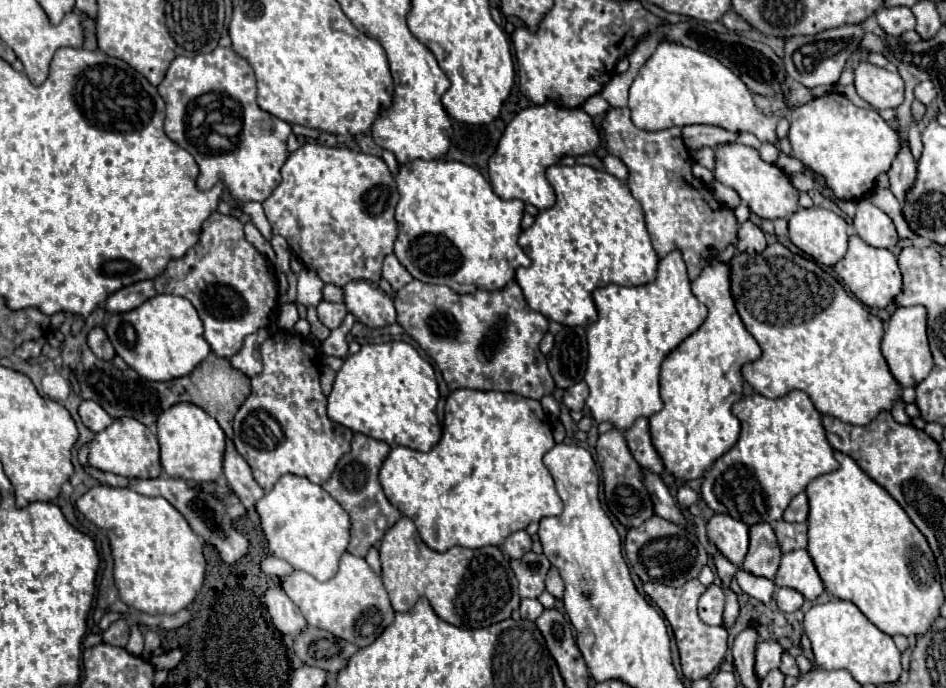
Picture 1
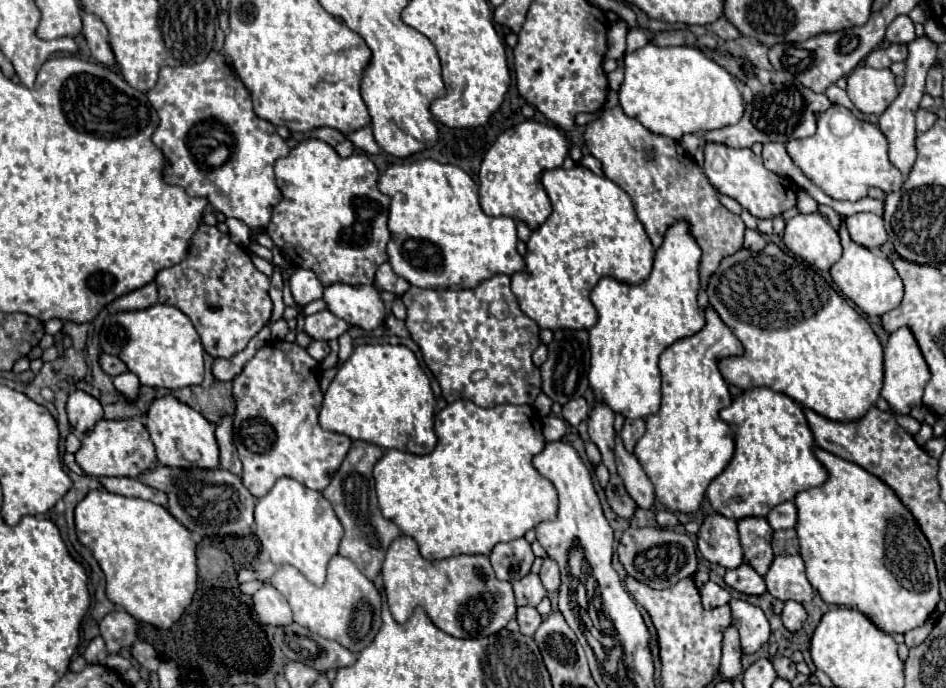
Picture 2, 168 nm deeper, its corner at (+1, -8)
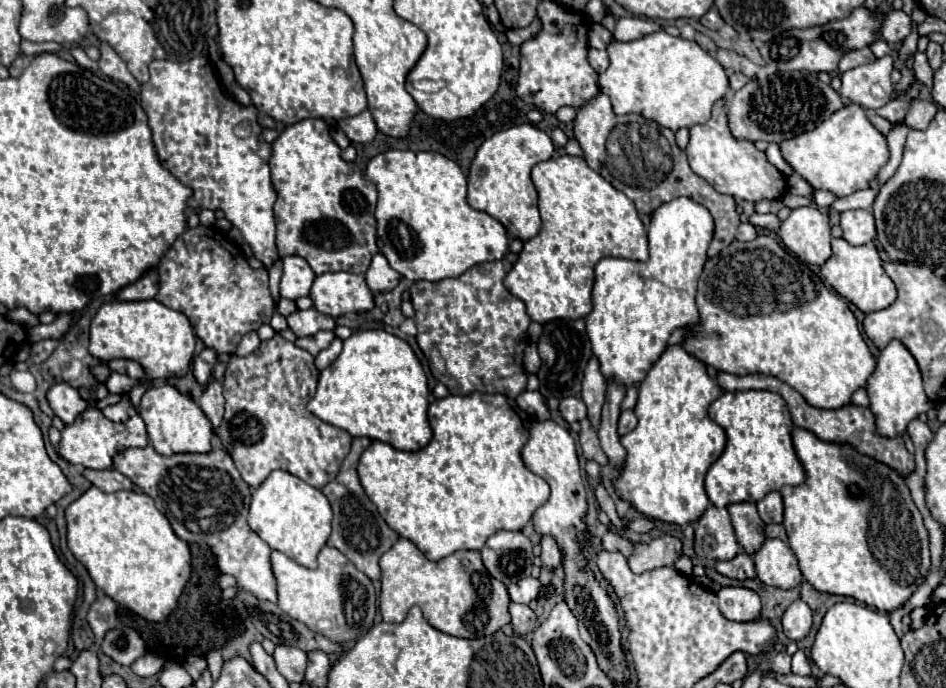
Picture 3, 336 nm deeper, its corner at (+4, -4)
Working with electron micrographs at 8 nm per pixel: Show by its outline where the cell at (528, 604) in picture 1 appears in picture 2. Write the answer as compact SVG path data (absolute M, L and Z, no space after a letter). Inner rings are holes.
M529 606L517 608L517 622L519 622L519 628L525 636L533 636L541 624L541 614Z

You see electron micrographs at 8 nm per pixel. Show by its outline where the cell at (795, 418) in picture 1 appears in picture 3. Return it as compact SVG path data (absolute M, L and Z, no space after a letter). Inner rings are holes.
M768 390L724 392L708 408L708 416L726 432L726 448L706 474L706 492L714 506L758 502L782 486L804 482L804 468L792 446L792 418L780 394Z

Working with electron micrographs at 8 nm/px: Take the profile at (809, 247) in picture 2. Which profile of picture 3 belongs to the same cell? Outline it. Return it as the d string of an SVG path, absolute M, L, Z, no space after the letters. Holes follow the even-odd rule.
M816 206L792 210L792 214L782 222L778 236L786 248L808 264L822 266L832 254L828 216L818 212Z

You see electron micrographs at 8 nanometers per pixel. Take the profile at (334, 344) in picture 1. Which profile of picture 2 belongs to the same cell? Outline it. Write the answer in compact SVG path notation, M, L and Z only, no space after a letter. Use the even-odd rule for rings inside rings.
M315 340L313 344L307 346L307 352L309 352L317 362L321 362L321 360L329 354L329 348L323 346L323 344L327 344L327 342L323 342L323 340Z

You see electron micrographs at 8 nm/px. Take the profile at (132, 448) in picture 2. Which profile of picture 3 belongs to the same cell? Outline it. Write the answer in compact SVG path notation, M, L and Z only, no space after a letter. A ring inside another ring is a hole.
M88 406L72 424L64 426L58 454L70 464L76 464L76 466L80 464L80 466L92 468L92 470L104 470L104 468L112 466L112 458L116 452L120 452L124 448L136 448L136 446L144 448L146 444L148 444L146 424L138 414L128 418L126 422L116 424L116 422L104 418L104 414L96 406ZM116 442L120 442L120 446L116 446Z

